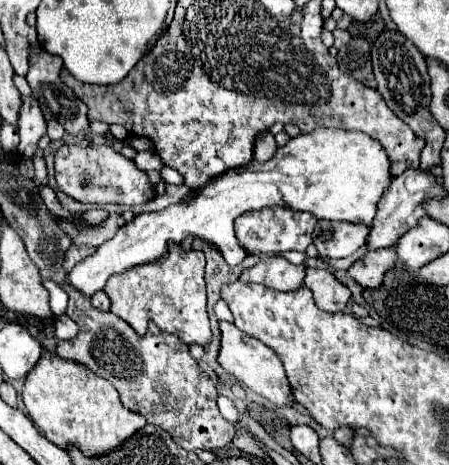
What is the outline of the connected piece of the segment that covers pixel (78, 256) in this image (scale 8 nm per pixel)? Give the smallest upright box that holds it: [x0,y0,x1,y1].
[63,246,95,270]

